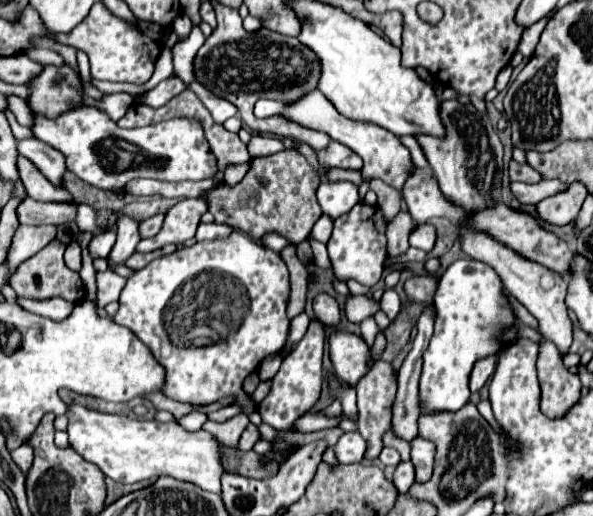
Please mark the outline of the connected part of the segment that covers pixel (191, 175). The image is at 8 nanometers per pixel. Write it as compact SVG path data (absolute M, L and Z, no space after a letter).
M77 108L75 112L63 112L61 118L45 118L45 116L35 116L35 112L31 112L33 116L33 126L31 126L31 132L35 138L43 140L45 144L53 146L55 150L59 150L63 156L65 156L65 166L67 170L71 170L73 174L77 174L83 182L91 184L91 186L97 186L97 188L103 188L103 190L117 190L117 188L123 188L129 180L133 178L153 178L153 180L165 180L165 182L183 182L183 180L205 180L205 178L213 178L215 172L217 172L217 160L215 160L215 154L211 152L209 148L209 142L207 138L203 136L203 128L201 128L201 122L195 120L195 118L171 118L171 120L165 120L165 122L159 122L159 124L151 124L151 126L145 126L145 128L135 128L135 130L123 130L119 128L105 112L97 110L97 108Z

